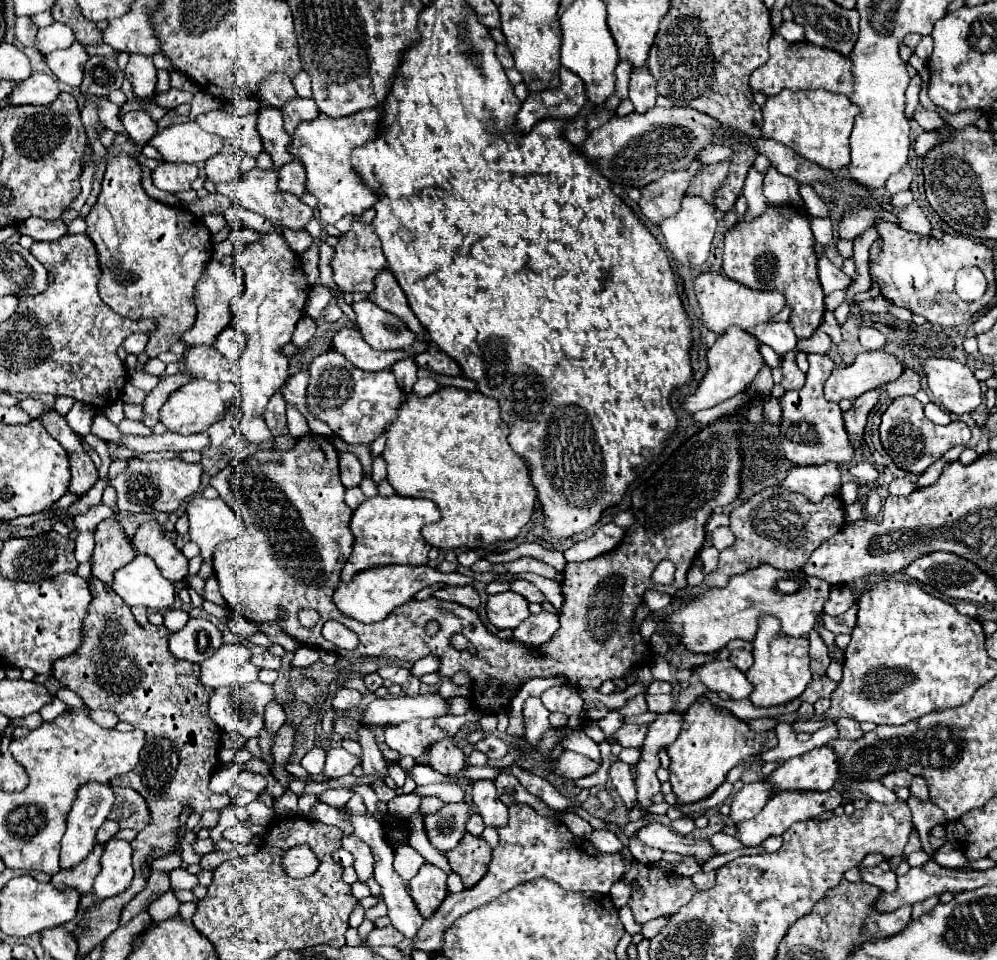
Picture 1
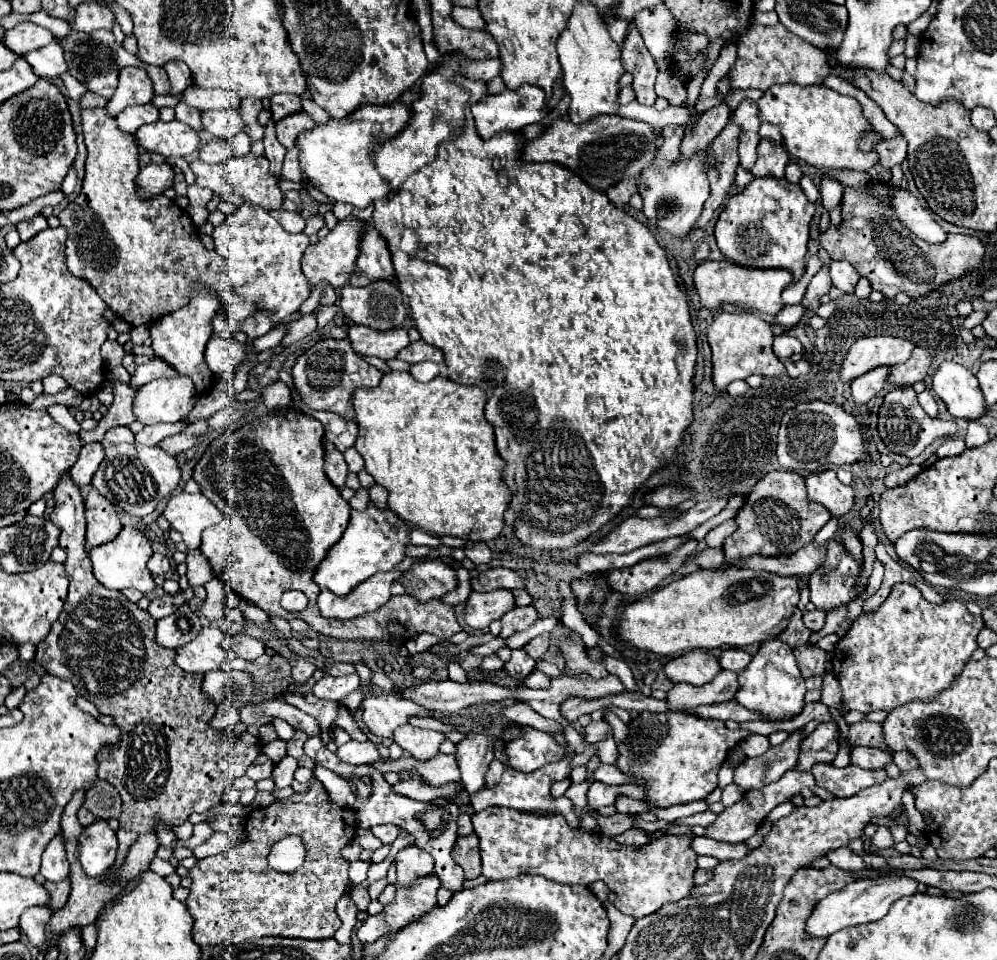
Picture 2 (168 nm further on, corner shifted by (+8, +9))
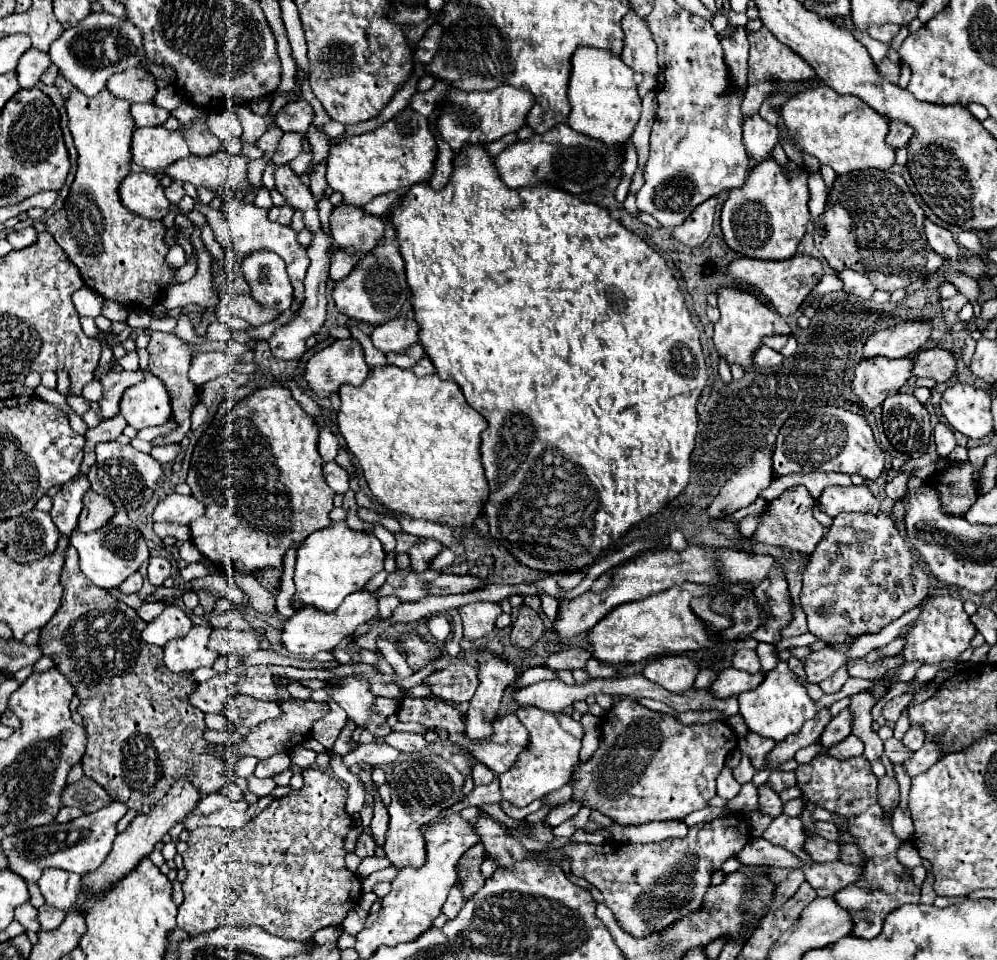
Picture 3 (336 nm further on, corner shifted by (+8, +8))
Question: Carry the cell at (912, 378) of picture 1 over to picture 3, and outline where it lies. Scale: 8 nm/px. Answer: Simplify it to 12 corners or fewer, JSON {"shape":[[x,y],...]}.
{"shape":[[931,348],[913,356],[915,378],[947,382],[957,374],[949,350]]}

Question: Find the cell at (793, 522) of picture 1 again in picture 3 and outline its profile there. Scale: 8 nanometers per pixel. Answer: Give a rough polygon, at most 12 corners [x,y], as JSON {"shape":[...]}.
{"shape":[[803,486],[769,502],[755,538],[811,554],[823,538]]}

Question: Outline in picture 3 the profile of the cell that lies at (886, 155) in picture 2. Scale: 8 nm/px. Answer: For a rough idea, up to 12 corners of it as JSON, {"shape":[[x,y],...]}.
{"shape":[[901,120],[889,122],[887,140],[897,150],[911,140],[913,130]]}

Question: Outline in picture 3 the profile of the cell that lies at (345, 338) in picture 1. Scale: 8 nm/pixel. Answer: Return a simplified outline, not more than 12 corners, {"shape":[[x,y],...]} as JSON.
{"shape":[[389,320],[371,334],[381,352],[399,352],[419,342],[419,324]]}

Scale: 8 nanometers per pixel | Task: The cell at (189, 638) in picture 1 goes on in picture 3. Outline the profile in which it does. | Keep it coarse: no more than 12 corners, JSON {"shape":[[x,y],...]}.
{"shape":[[181,608],[165,610],[145,626],[141,638],[163,646],[193,626]]}

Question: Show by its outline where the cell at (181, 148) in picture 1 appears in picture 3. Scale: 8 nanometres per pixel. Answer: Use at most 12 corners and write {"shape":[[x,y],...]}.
{"shape":[[135,128],[131,162],[147,172],[189,156],[175,130]]}

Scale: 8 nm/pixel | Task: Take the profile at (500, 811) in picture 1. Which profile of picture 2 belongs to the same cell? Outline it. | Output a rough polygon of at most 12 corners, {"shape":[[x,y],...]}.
{"shape":[[471,731],[457,745],[461,781],[469,795],[485,787],[493,735]]}

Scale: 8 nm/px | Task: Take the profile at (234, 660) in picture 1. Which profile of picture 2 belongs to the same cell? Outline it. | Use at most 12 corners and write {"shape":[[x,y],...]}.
{"shape":[[203,627],[197,639],[177,649],[183,671],[223,669],[231,653],[227,635]]}

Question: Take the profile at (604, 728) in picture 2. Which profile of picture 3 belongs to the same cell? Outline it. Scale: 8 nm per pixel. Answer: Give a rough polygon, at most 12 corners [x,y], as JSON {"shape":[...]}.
{"shape":[[521,706],[529,732],[501,796],[523,808],[565,786],[583,726],[569,712]]}

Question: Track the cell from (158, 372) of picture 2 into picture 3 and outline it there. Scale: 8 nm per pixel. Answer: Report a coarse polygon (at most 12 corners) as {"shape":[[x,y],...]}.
{"shape":[[105,372],[99,378],[101,416],[113,418],[121,392],[147,372]]}

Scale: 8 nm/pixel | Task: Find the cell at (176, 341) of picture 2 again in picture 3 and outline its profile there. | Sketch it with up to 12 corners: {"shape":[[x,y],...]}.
{"shape":[[153,332],[149,370],[171,396],[177,428],[153,446],[179,444],[189,432],[197,386],[187,378],[191,350]]}

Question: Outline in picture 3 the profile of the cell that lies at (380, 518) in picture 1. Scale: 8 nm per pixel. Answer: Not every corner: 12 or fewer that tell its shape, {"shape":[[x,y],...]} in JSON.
{"shape":[[345,522],[297,550],[291,604],[333,612],[383,570],[381,542]]}

